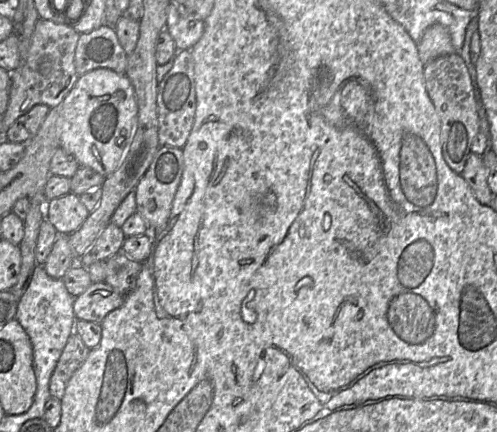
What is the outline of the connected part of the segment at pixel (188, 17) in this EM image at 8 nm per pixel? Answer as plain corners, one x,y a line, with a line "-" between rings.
169,8
165,29
172,36
177,50
191,50
204,31
204,20
185,8

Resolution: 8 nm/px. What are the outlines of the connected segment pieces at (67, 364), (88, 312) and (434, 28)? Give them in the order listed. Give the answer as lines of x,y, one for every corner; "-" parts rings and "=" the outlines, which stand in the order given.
73,332
69,336
50,378
49,391
51,397
59,400
63,398
68,381
86,360
90,350
79,335
=
106,282
92,283
75,297
73,311
76,319
101,323
109,312
123,304
124,299
124,295
=
434,24
426,29
417,48
424,65
441,56
456,53
447,28
440,24

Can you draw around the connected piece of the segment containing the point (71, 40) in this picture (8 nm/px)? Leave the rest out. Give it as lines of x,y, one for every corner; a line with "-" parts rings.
39,18
35,24
29,48
21,64
11,72
8,106
2,115
2,135
33,106
45,104
57,107
76,83
75,49
79,33
66,24

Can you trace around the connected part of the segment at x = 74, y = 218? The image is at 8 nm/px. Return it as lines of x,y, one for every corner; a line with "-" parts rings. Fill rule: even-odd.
74,193
48,200
44,206
45,219
57,230
59,235
69,235
84,223
90,212

